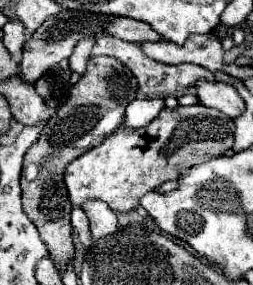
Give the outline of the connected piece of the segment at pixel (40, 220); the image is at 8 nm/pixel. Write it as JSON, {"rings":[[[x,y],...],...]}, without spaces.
{"rings":[[[92,57],[88,61],[86,73],[72,87],[68,105],[64,105],[42,129],[42,135],[36,145],[28,149],[24,157],[22,171],[22,205],[24,213],[36,225],[40,239],[46,243],[50,257],[56,269],[64,269],[74,259],[74,241],[72,241],[72,225],[70,211],[72,203],[66,197],[64,187],[64,169],[66,165],[80,157],[82,153],[98,147],[108,133],[114,133],[122,121],[126,105],[136,99],[138,81],[136,77],[116,59],[112,57]]]}

